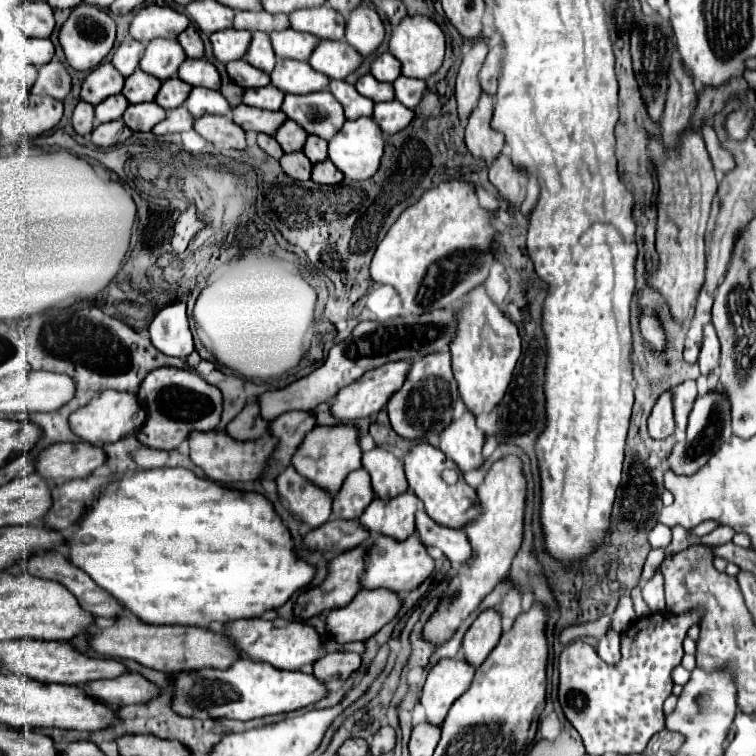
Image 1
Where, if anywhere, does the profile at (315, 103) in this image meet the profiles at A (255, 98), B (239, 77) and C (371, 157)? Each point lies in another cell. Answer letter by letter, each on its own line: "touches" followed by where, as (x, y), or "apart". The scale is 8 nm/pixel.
A: touches (282, 101)
B: apart
C: touches (337, 130)

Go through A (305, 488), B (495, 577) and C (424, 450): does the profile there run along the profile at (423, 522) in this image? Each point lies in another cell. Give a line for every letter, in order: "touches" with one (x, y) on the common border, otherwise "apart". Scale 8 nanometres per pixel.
A: apart
B: touches (469, 545)
C: touches (437, 521)

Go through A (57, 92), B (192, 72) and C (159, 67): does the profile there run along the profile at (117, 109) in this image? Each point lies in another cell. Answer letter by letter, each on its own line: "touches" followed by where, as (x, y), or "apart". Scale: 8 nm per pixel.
A: apart
B: apart
C: apart

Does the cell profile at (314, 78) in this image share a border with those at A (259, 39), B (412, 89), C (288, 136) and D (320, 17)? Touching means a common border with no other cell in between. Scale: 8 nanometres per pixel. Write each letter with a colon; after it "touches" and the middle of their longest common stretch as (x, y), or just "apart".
A: touches (274, 66)
B: apart
C: apart
D: apart

